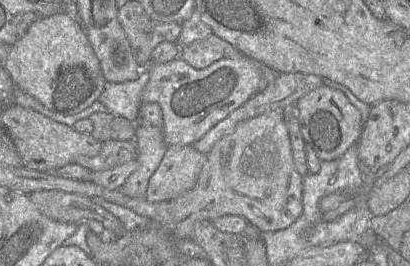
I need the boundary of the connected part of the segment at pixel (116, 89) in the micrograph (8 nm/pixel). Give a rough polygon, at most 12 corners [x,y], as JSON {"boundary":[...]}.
{"boundary":[[149,65],[136,80],[105,83],[98,100],[109,112],[136,122]]}

